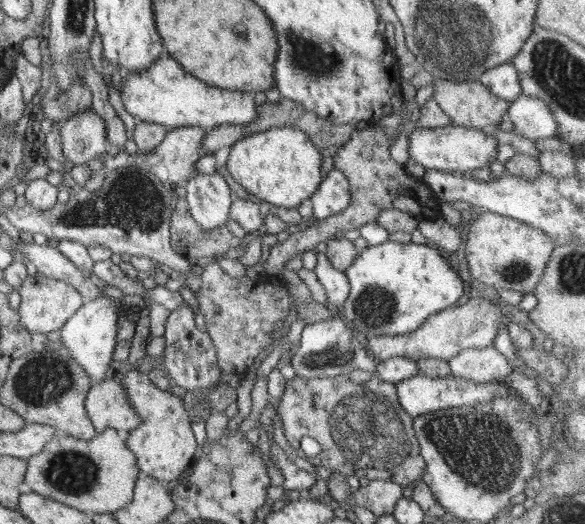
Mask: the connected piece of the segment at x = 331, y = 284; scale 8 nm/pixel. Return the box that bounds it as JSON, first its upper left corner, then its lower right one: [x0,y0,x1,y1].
[314,247,350,311]

